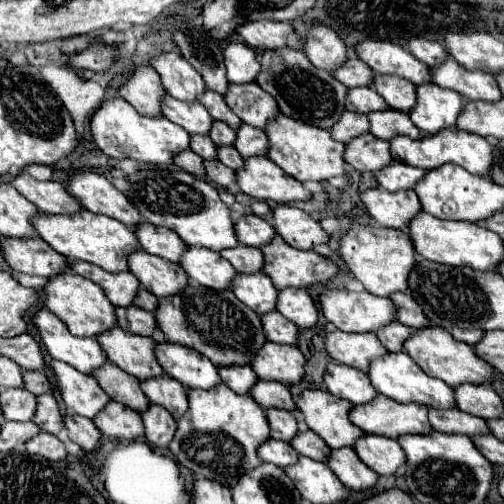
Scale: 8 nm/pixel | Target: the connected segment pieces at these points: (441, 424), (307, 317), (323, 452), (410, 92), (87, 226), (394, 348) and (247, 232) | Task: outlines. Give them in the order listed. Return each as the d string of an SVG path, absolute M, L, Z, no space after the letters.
M429 410L429 422L435 430L445 434L463 434L463 436L485 436L491 434L485 420L457 410Z
M289 288L279 292L277 312L281 312L287 320L295 322L299 328L313 328L319 318L319 310L307 290Z
M311 430L307 432L299 432L297 438L293 438L293 448L301 454L301 456L307 456L311 460L317 460L317 462L327 462L329 460L329 446Z
M377 74L373 88L385 98L385 102L393 110L411 112L411 108L417 104L417 88L405 78Z
M81 212L81 214L39 214L39 218L33 220L35 230L39 230L41 240L45 240L53 250L59 254L71 258L71 260L85 260L95 266L105 268L107 272L123 272L129 270L127 260L133 252L143 250L135 230L127 228L123 222L109 218L109 216L97 216L93 212Z
M393 322L393 326L385 326L385 330L377 332L377 338L383 342L383 346L389 352L403 352L403 342L407 338L413 336L413 328L401 324L401 322Z
M249 214L249 216L241 216L237 222L237 238L241 244L247 244L247 246L255 246L255 248L261 248L261 246L267 246L273 242L273 238L277 236L275 228L255 216L255 214Z

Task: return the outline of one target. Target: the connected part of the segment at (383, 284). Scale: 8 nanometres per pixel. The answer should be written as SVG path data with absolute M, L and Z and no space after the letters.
M353 224L347 234L341 238L339 248L341 258L355 274L359 282L367 288L367 292L375 296L391 296L395 292L409 290L409 272L415 268L417 250L413 242L409 242L409 234L401 230L385 230L381 226L359 226Z

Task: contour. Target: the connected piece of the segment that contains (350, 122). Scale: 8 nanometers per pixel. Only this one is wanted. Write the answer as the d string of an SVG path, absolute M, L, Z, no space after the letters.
M345 112L341 116L341 122L337 122L337 126L333 126L331 130L333 138L343 144L349 144L353 138L363 136L367 132L369 132L369 118L357 112Z

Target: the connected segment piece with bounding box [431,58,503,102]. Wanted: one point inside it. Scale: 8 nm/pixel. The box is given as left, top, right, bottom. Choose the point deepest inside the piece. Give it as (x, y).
(473, 85)

